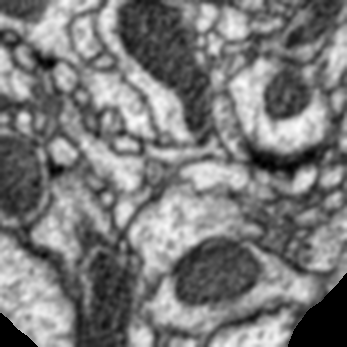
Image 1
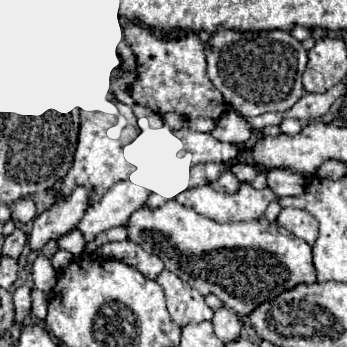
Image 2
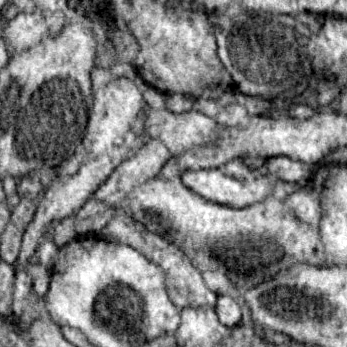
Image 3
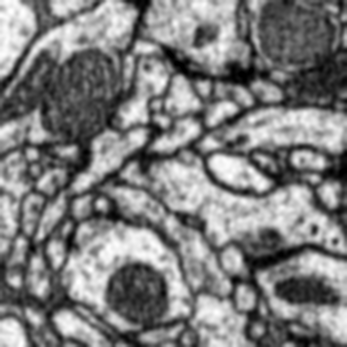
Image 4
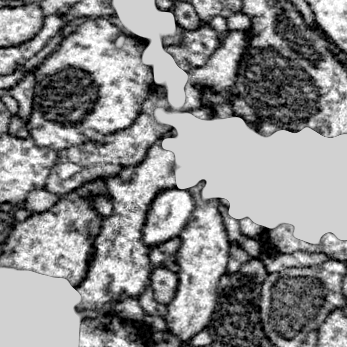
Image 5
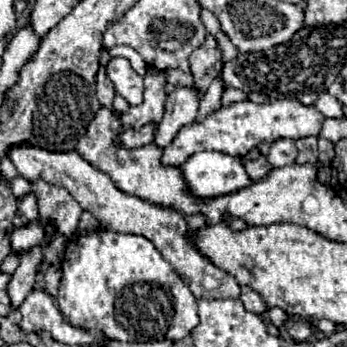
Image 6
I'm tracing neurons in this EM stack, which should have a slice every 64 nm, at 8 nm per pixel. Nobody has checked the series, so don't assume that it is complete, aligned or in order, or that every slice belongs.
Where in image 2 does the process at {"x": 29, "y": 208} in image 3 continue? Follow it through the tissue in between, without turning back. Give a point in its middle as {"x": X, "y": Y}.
{"x": 13, "y": 247}

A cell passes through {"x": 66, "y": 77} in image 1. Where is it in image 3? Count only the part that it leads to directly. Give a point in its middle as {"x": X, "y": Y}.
{"x": 284, "y": 169}

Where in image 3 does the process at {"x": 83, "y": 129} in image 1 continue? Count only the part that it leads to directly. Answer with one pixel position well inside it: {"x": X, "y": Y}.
{"x": 182, "y": 132}

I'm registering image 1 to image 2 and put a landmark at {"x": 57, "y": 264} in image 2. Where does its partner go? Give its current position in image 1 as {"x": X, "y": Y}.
{"x": 287, "y": 176}

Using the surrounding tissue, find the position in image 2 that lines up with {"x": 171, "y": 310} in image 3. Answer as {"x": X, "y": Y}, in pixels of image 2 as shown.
{"x": 169, "y": 328}

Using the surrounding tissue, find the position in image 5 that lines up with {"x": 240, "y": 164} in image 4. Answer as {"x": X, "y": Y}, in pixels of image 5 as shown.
{"x": 174, "y": 224}

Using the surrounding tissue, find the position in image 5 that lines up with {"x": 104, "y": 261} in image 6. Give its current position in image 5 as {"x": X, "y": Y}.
{"x": 124, "y": 77}

